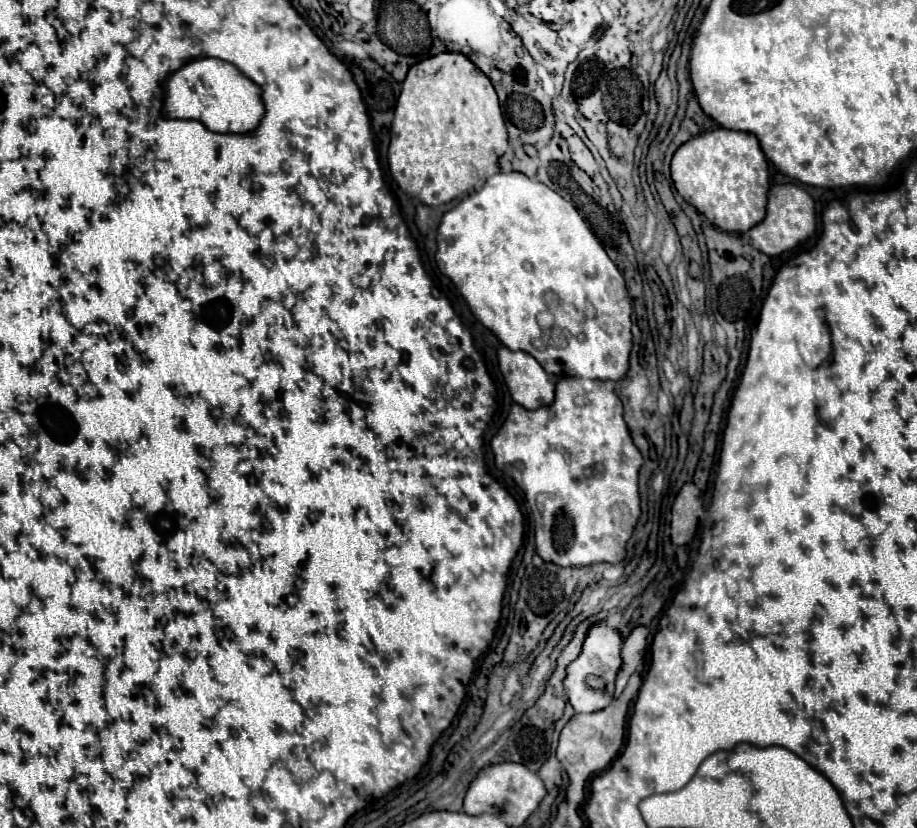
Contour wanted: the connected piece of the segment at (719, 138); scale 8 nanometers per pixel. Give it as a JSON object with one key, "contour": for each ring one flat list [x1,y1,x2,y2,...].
{"contour":[[715,128,691,138,675,152,671,178,677,192,725,232,743,234,765,218,769,164,755,134]]}

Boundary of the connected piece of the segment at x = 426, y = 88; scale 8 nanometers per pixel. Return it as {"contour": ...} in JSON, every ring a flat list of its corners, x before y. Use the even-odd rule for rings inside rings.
{"contour":[[445,52,433,58,425,58,409,68,407,78,403,82,401,96,397,99,395,120,391,126,391,144,389,144,389,170,397,186,421,200,427,206,447,204,453,198,461,198,475,184,483,184,483,180,495,170,497,160,507,150,507,128,501,116,501,106,491,86,491,80,471,64,463,54]]}

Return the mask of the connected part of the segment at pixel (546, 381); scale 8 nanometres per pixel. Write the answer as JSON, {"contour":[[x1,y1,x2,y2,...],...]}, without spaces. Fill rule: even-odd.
{"contour":[[501,348,497,358,515,404,527,410,537,410,541,406,553,404,557,384,555,374,547,374,539,362,525,352,511,352]]}

